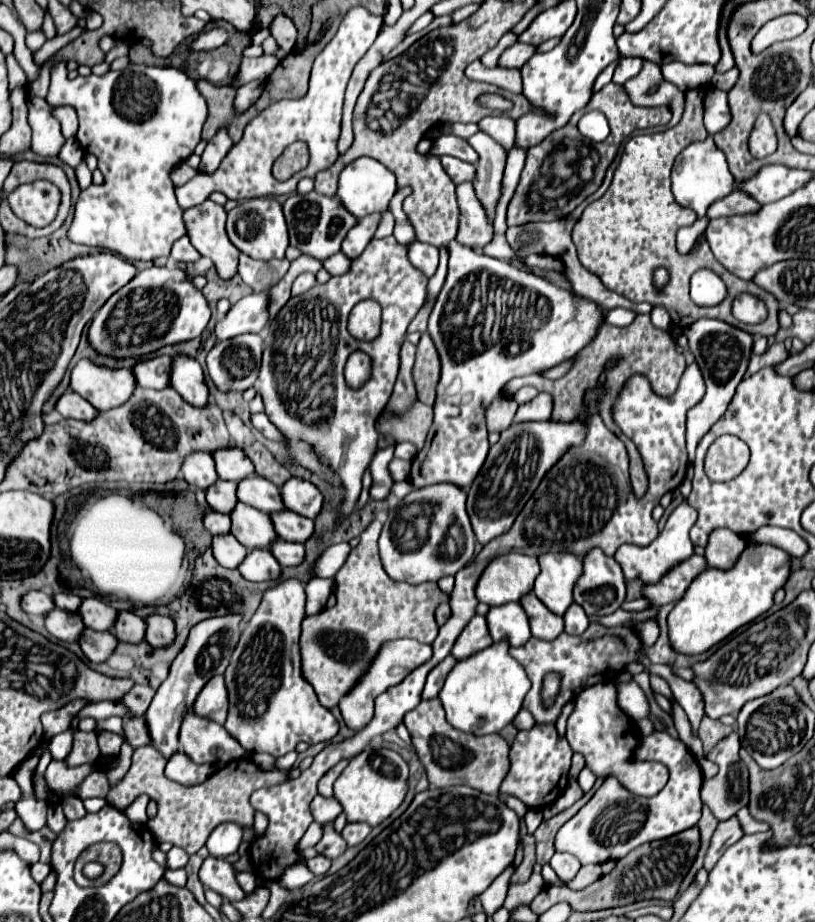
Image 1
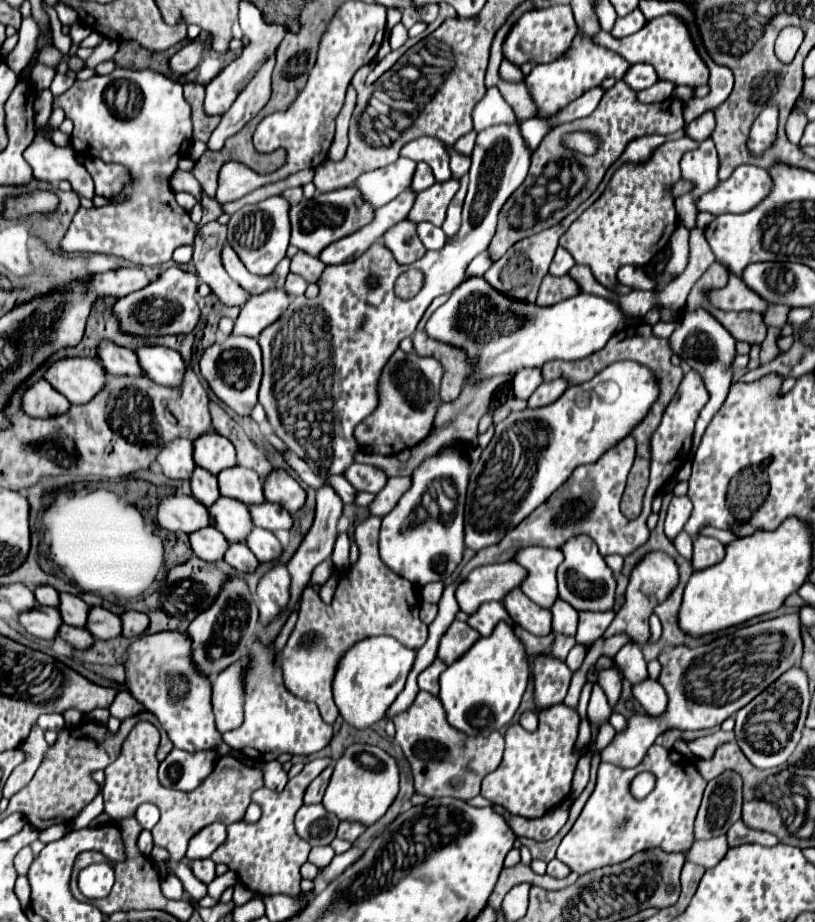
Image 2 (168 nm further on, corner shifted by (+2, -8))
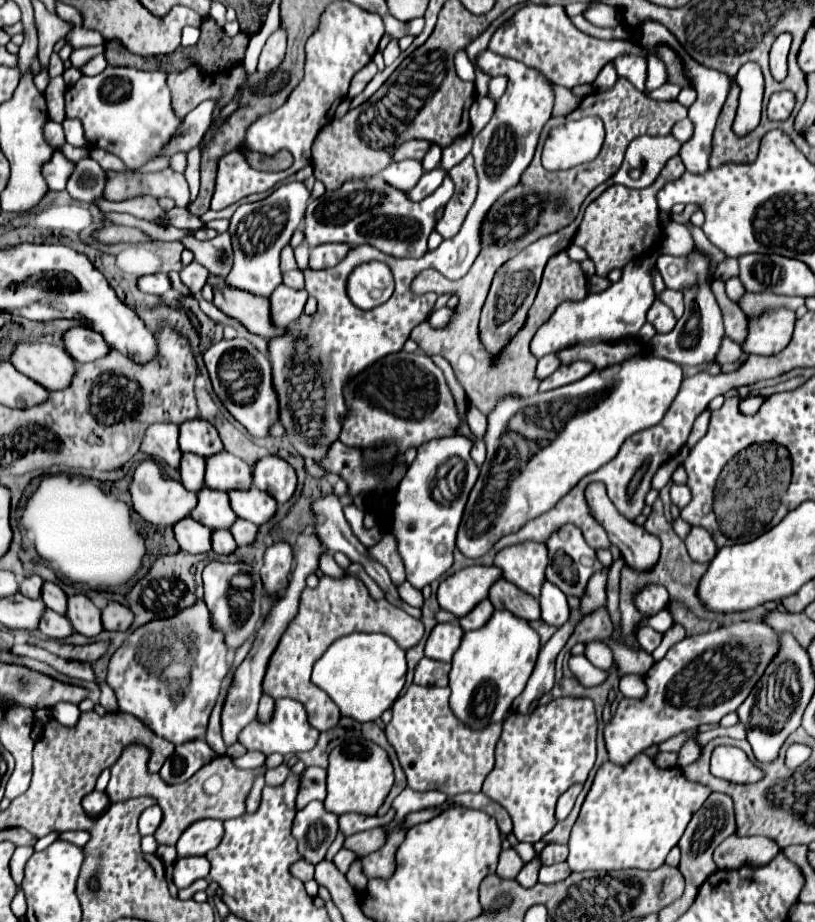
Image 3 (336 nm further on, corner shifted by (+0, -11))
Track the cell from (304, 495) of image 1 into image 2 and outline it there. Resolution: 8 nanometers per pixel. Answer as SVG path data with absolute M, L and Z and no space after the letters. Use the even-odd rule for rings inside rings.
M285 471L271 473L267 477L263 489L265 489L267 501L273 501L273 503L285 507L289 513L297 513L305 505L305 499L307 499L301 485Z

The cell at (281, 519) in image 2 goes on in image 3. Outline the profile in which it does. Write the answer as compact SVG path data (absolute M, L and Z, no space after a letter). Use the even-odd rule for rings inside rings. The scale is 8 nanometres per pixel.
M251 486L249 490L233 488L229 492L229 504L239 518L249 520L255 526L265 524L277 510L275 498L267 492L259 492L259 488L255 486Z

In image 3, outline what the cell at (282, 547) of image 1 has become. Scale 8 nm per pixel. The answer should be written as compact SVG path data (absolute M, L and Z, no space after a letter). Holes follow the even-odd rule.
M237 518L229 532L233 534L233 538L235 538L235 542L237 542L239 546L247 546L247 544L251 544L251 542L255 540L257 526L255 526L255 524L251 524L251 522L247 522L247 520Z

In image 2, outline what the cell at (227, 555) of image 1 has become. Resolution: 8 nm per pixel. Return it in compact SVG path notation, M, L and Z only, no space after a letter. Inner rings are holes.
M215 527L195 531L189 535L189 539L193 553L203 561L223 561L225 549L229 549L229 543Z

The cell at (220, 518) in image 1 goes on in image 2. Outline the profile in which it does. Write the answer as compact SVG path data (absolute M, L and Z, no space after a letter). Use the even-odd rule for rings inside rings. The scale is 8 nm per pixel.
M173 495L163 499L159 505L157 519L163 529L183 533L193 533L211 525L207 507L187 495Z

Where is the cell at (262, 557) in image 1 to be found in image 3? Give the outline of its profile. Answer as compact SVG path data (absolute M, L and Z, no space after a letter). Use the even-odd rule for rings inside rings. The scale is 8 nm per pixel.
M213 530L211 532L211 548L215 554L231 554L237 544L229 530Z

